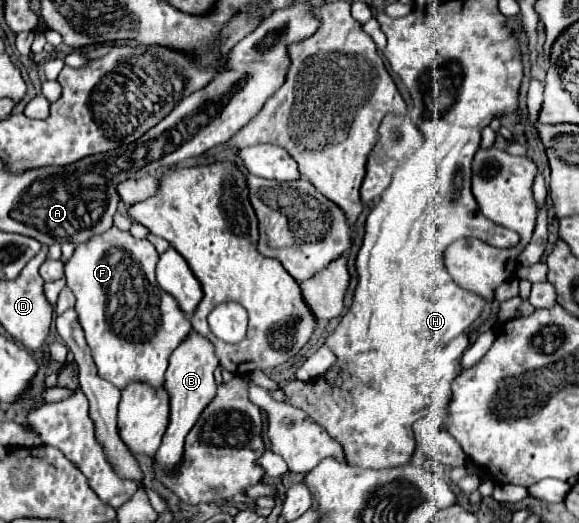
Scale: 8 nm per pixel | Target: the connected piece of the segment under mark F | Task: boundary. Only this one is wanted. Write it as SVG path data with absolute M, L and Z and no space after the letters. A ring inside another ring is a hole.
M112 226L106 230L106 234L98 234L98 238L90 238L90 242L78 244L72 258L64 264L66 284L76 296L76 312L86 332L98 374L120 390L134 380L148 382L154 388L162 386L170 354L192 330L188 316L178 310L178 302L174 302L174 298L158 286L156 262L158 252L146 238L132 238L130 232L122 232Z

